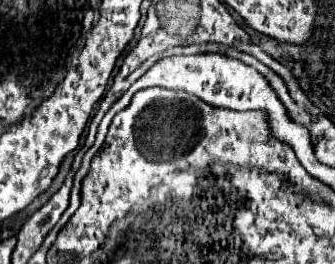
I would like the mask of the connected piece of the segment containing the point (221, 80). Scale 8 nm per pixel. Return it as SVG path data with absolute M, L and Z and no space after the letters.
M195 54L195 56L167 56L155 62L115 104L109 108L109 112L103 116L101 124L111 124L113 116L129 106L135 92L151 86L163 86L171 90L185 90L189 94L195 94L203 102L219 108L233 108L233 110L249 110L249 108L263 108L267 110L267 116L279 108L279 98L275 90L269 86L269 82L251 66L229 58L227 54Z

